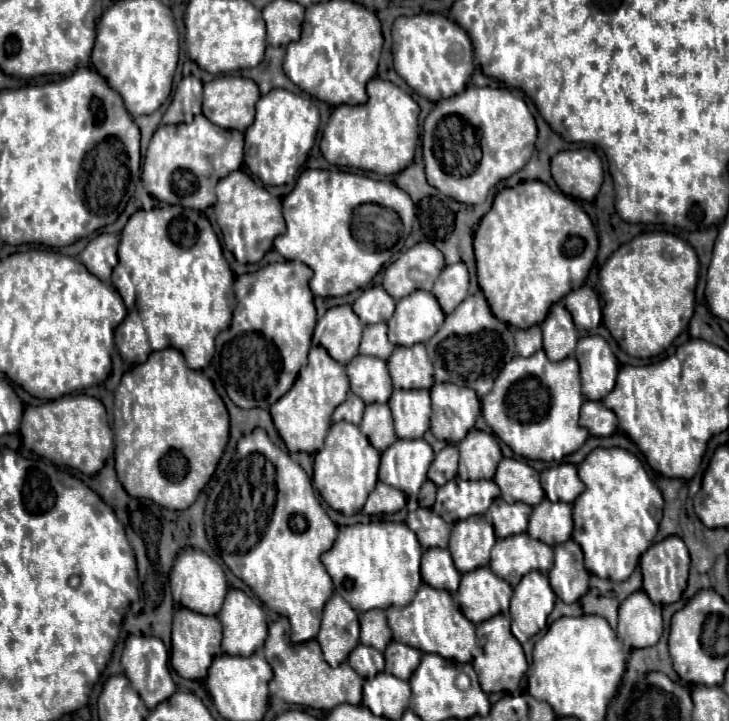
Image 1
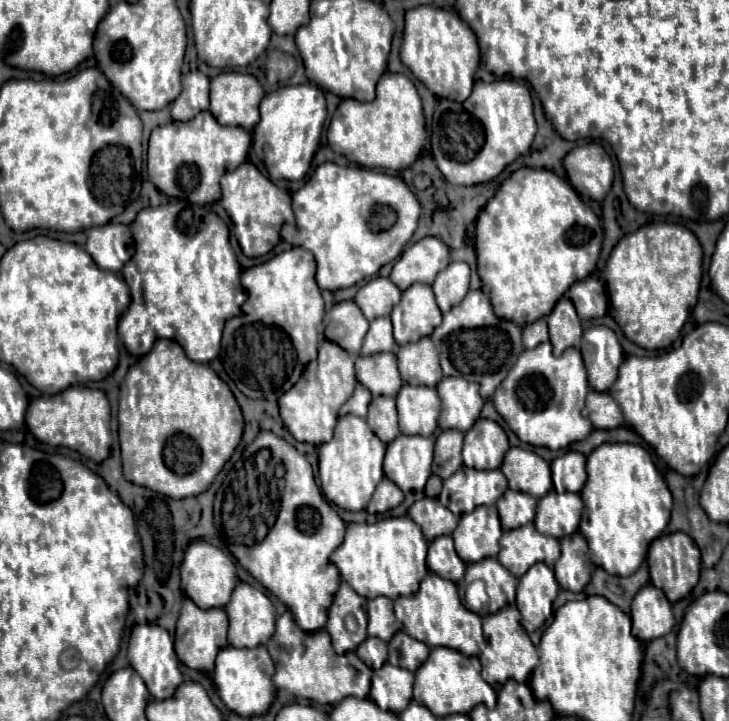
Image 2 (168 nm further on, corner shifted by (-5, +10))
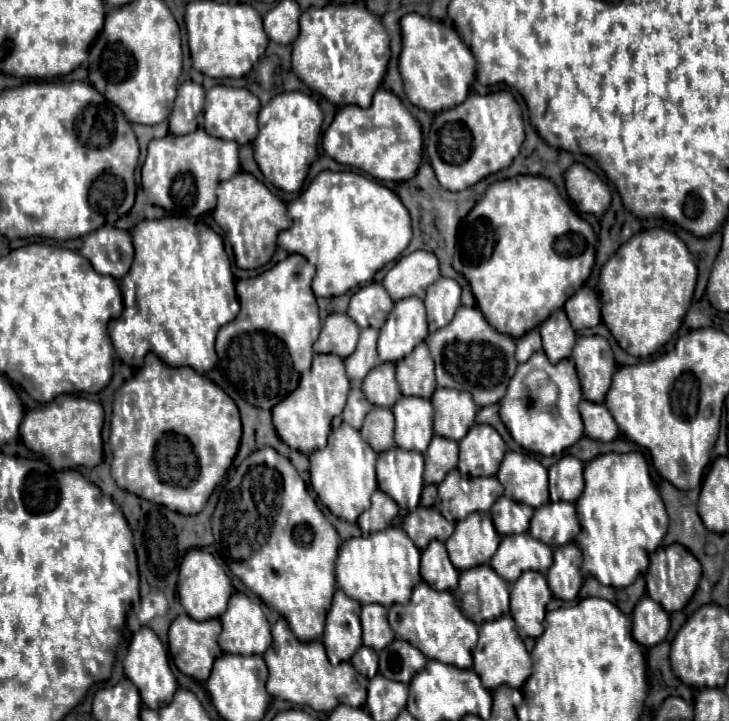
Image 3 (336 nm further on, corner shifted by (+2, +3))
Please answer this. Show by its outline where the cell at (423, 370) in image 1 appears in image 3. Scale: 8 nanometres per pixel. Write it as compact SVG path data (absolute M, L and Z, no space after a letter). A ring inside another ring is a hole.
M424 343L416 345L416 349L408 357L396 363L396 381L402 395L432 397L436 389L436 377L432 357Z

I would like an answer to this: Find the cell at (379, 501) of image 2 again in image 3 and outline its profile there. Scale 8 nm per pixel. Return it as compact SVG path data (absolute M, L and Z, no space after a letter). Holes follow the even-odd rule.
M376 489L372 495L372 505L368 511L364 511L358 517L358 525L362 531L376 531L376 529L386 529L390 525L390 521L396 517L398 513L398 505L394 503L394 499L390 499L384 491Z

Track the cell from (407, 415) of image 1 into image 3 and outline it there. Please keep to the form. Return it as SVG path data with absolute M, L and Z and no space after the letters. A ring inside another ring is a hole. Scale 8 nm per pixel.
M400 397L392 407L396 417L394 441L400 449L416 449L424 453L434 435L432 403L424 397Z

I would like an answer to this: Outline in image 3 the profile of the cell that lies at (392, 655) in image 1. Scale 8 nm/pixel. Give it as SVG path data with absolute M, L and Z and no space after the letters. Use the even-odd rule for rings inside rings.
M396 639L380 651L380 673L392 681L410 683L414 673L426 665L426 657L408 641Z

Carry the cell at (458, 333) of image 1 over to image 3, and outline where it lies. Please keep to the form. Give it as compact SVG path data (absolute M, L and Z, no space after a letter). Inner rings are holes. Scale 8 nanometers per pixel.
M460 305L454 319L446 327L426 337L426 345L430 347L436 363L438 385L472 393L476 405L480 407L498 403L500 397L504 397L504 389L518 365L514 359L514 339L492 329L478 307Z

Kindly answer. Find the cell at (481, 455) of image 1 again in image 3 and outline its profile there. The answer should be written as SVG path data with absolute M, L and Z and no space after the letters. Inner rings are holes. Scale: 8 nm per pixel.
M472 425L468 435L460 441L458 471L466 477L496 475L504 459L506 443L490 425Z

